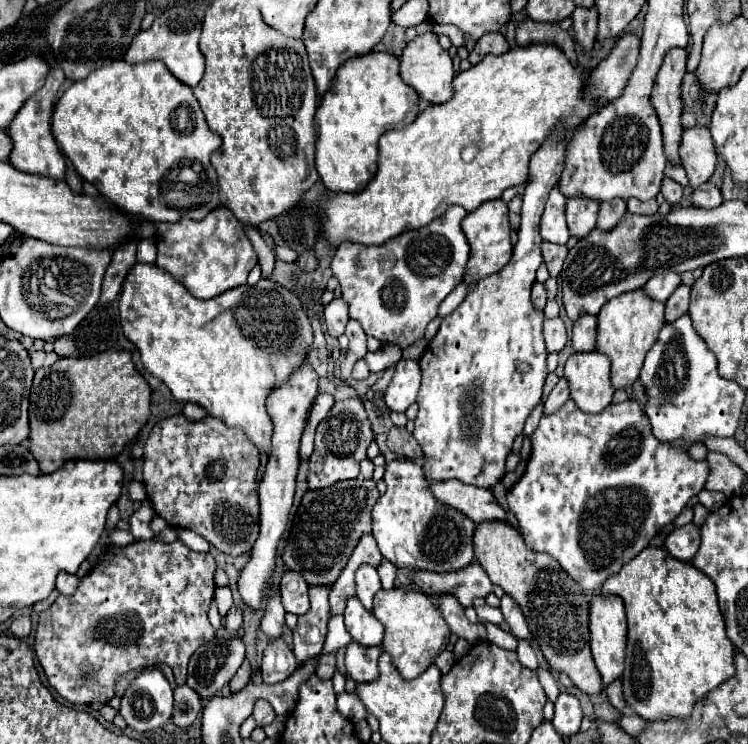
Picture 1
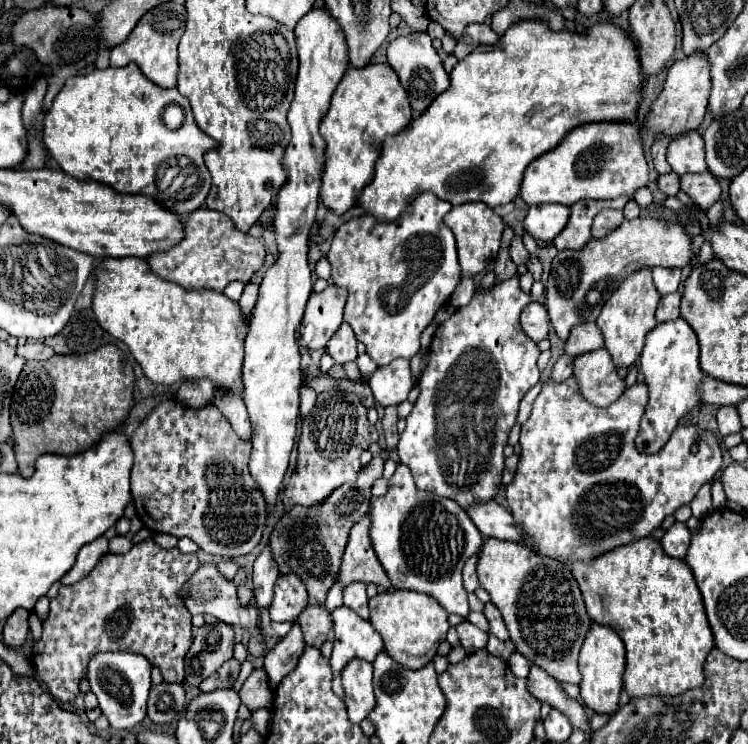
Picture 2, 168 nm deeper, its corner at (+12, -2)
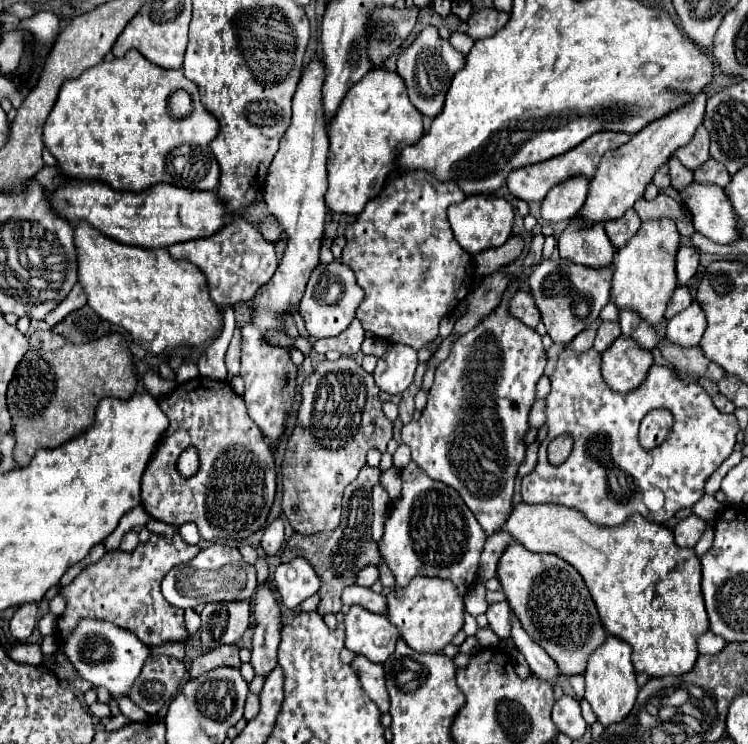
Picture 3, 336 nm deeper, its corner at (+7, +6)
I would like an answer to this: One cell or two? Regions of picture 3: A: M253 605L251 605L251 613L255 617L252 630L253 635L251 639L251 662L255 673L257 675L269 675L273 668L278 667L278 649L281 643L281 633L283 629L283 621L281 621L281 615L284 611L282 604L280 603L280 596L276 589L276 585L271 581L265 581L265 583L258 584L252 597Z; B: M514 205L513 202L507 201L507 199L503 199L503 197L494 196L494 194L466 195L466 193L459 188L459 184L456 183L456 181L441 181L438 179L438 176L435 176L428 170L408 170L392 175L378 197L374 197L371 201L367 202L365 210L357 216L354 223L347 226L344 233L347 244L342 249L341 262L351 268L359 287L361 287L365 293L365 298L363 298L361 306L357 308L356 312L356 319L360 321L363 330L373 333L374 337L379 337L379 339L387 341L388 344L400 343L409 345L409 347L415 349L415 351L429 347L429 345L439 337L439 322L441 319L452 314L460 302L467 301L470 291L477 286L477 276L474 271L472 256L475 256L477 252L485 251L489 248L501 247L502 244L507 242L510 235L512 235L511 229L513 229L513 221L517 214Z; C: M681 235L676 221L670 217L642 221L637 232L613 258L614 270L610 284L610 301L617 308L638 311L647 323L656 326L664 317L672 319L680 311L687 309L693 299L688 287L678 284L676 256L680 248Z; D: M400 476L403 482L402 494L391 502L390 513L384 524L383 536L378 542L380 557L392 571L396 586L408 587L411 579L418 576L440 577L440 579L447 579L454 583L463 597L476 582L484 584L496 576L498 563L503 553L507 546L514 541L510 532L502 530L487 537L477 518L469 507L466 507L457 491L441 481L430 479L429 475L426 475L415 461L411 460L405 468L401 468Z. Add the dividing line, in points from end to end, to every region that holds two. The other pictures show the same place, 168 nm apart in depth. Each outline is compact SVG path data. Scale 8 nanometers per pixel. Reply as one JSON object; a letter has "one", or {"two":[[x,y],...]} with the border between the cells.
{"A":"one","B":{"two":[[468,196],[463,200],[452,203],[447,208],[447,218],[454,238],[472,255]]},"C":{"two":[[678,284],[668,298],[663,313],[664,316]]},"D":{"two":[[487,537],[480,553],[475,573],[478,581]]}}

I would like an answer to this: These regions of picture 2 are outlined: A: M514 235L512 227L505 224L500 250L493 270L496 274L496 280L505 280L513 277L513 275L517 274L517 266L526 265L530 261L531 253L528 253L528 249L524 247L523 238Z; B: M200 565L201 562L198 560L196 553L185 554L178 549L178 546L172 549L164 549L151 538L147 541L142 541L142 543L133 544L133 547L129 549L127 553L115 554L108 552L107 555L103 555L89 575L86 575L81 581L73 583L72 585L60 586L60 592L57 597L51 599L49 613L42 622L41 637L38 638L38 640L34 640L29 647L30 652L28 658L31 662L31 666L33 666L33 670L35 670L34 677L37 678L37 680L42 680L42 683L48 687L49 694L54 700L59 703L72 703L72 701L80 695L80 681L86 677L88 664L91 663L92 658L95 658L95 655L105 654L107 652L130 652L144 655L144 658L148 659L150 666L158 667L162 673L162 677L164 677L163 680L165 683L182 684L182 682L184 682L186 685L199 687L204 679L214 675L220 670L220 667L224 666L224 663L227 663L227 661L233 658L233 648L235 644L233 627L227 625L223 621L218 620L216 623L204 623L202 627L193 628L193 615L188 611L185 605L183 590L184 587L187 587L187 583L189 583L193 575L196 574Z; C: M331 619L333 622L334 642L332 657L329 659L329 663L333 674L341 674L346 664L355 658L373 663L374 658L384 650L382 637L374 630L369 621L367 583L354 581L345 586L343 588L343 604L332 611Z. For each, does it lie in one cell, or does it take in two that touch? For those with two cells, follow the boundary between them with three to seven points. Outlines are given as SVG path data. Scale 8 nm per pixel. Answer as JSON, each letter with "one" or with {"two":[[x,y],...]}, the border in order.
{"A":{"two":[[515,236],[510,242],[509,256],[516,266]]},"B":{"two":[[194,629],[190,646],[183,658],[183,681]]},"C":{"two":[[342,604],[351,608],[360,617],[368,620]]}}

